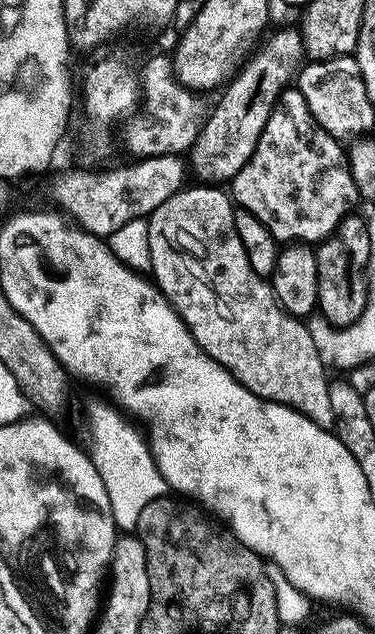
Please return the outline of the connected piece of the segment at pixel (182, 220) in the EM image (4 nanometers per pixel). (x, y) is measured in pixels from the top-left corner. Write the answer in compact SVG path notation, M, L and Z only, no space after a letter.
M211 185L184 187L165 199L165 203L146 218L145 243L151 256L150 272L155 273L154 284L173 306L200 349L223 369L228 369L244 387L253 391L253 395L266 402L288 405L322 429L331 429L335 416L333 403L329 403L328 370L313 343L310 328L306 324L303 326L300 318L286 313L279 306L270 284L249 267L245 247L241 247L241 239L235 230L236 206L224 190L223 193Z

